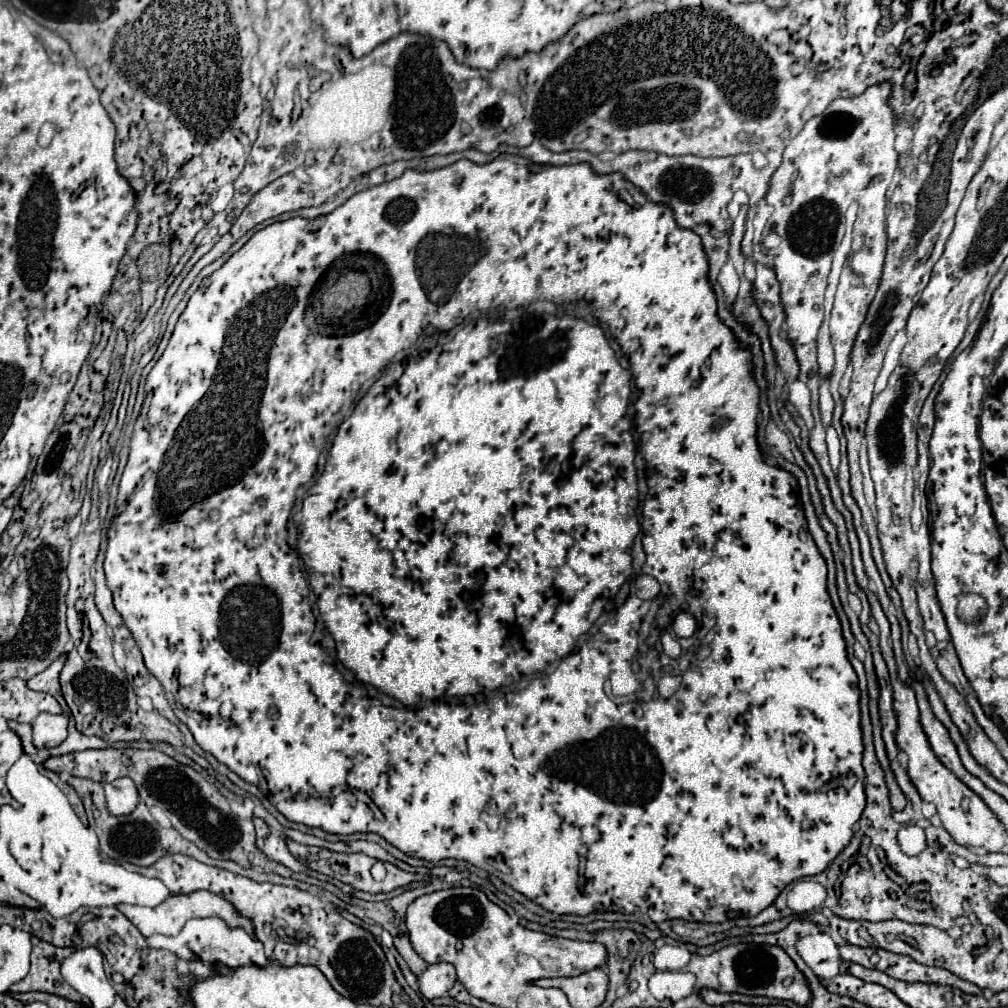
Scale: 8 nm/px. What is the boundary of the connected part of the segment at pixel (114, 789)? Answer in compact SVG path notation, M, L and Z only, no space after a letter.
M127 776L117 778L105 784L105 798L107 808L113 812L113 816L127 816L137 806L137 788Z

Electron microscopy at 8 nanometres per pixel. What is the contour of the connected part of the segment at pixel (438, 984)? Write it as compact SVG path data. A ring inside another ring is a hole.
M437 962L431 964L421 976L419 976L419 990L425 998L433 1000L433 998L441 998L445 996L453 984L455 984L457 976L455 976L455 968L453 964L447 962Z

